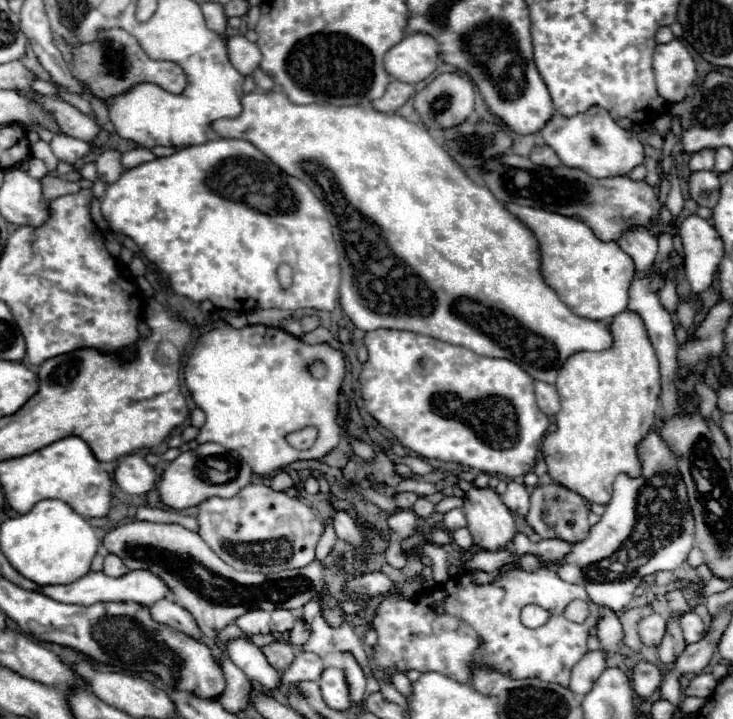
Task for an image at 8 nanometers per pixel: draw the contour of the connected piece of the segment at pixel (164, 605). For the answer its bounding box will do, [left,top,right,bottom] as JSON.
[148,600,202,640]

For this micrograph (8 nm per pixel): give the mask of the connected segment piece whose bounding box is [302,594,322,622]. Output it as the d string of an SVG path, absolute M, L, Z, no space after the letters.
M318 594L318 596L314 596L314 598L302 608L302 618L304 618L306 622L310 622L310 620L320 612L320 600L322 600L322 596Z

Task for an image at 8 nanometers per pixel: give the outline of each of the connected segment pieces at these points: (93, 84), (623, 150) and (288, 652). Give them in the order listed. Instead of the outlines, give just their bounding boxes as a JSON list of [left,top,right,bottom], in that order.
[[74,30,186,100],[542,108,644,178],[262,642,296,672]]

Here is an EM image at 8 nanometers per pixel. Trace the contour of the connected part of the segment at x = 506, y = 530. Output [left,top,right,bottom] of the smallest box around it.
[464,486,516,548]

